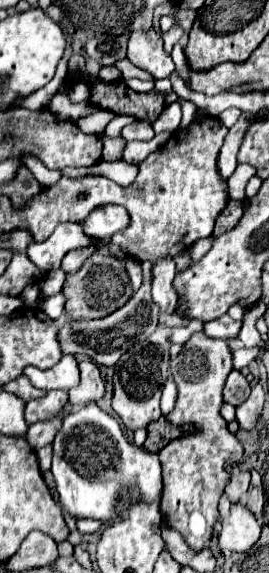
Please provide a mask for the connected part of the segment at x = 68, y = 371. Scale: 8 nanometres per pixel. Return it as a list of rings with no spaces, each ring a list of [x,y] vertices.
[[[65,355],[61,357],[61,361],[57,365],[53,365],[51,369],[37,369],[37,367],[25,367],[23,369],[23,375],[29,377],[31,385],[35,385],[37,389],[45,389],[45,391],[51,391],[51,389],[71,389],[71,387],[77,387],[79,383],[79,367],[77,367],[77,361],[73,355]]]

